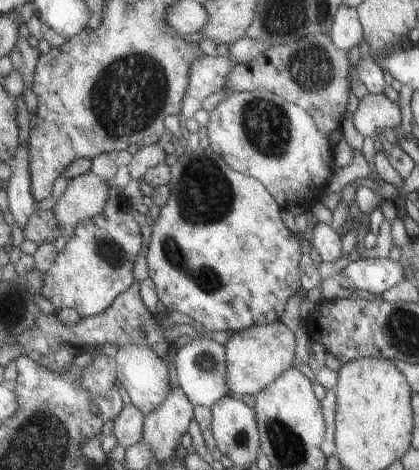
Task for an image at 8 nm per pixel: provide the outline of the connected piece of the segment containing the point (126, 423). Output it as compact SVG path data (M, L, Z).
M127 404L125 410L114 420L114 435L118 442L131 448L145 438L145 424L148 416L135 404Z

